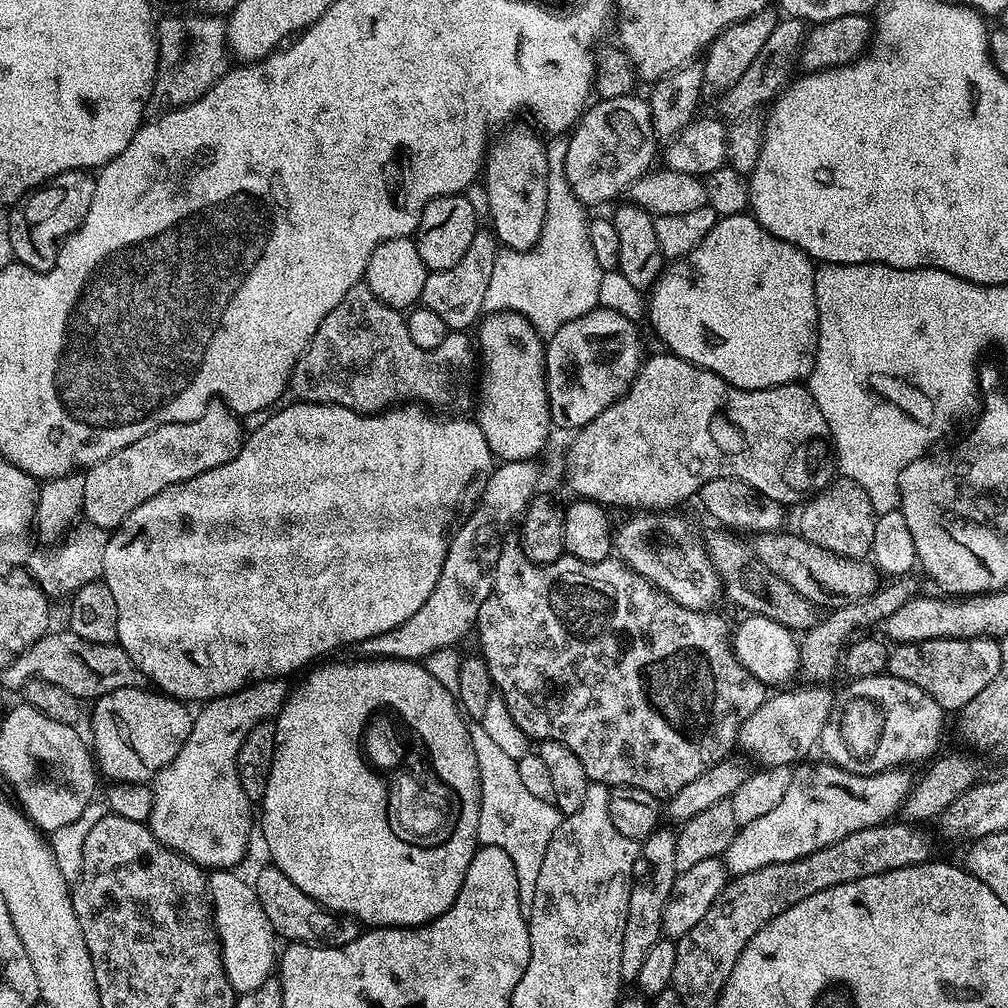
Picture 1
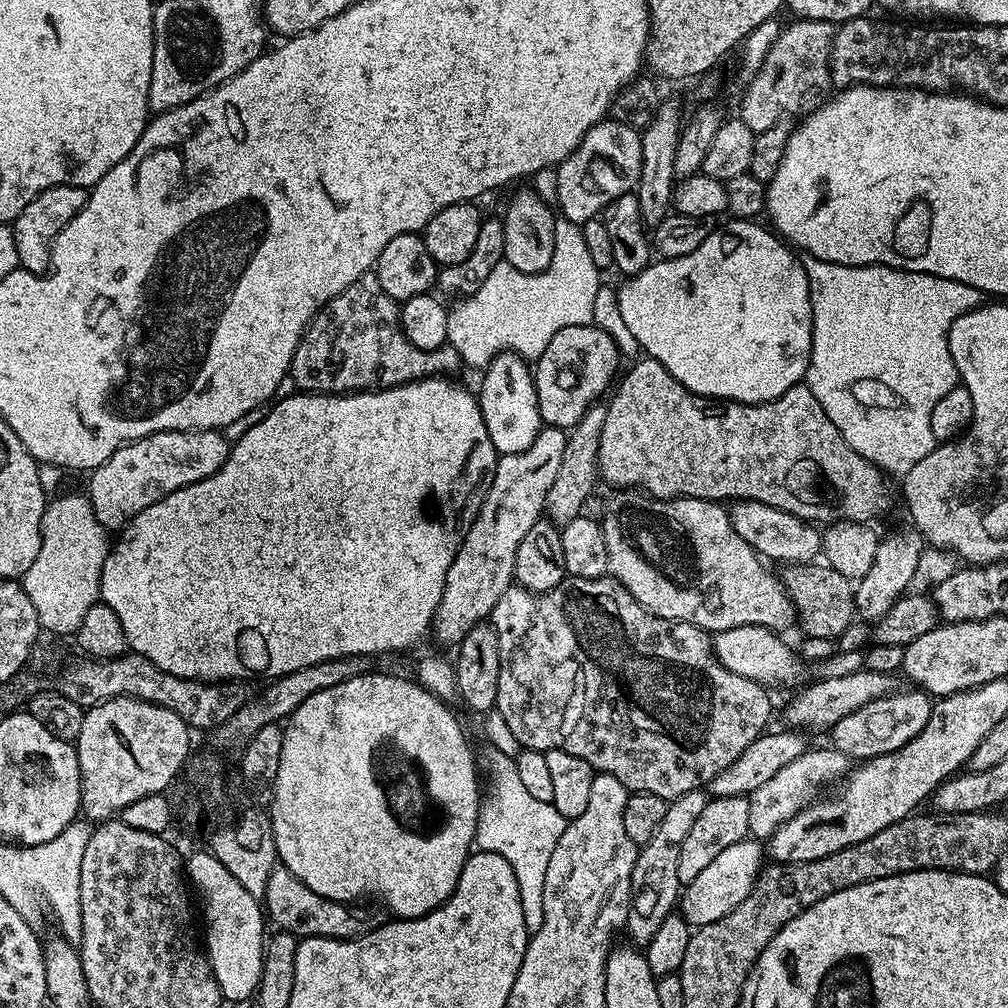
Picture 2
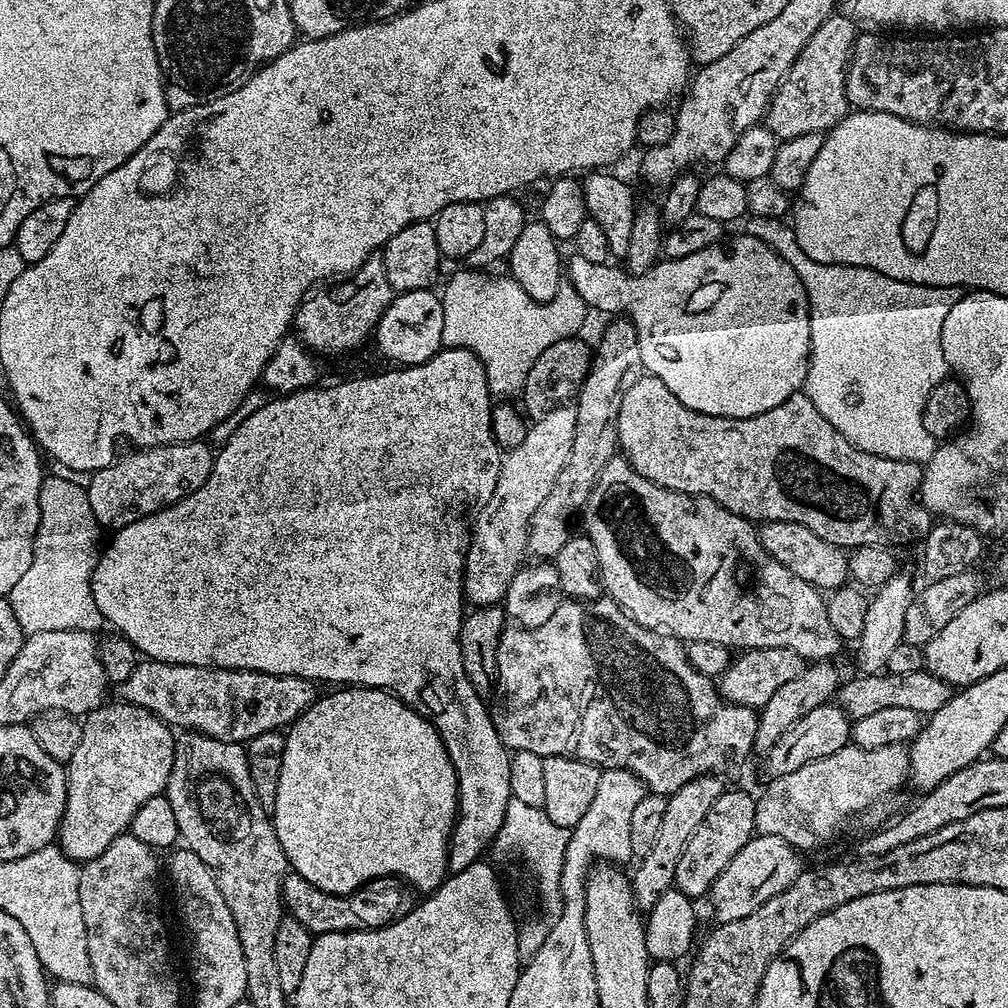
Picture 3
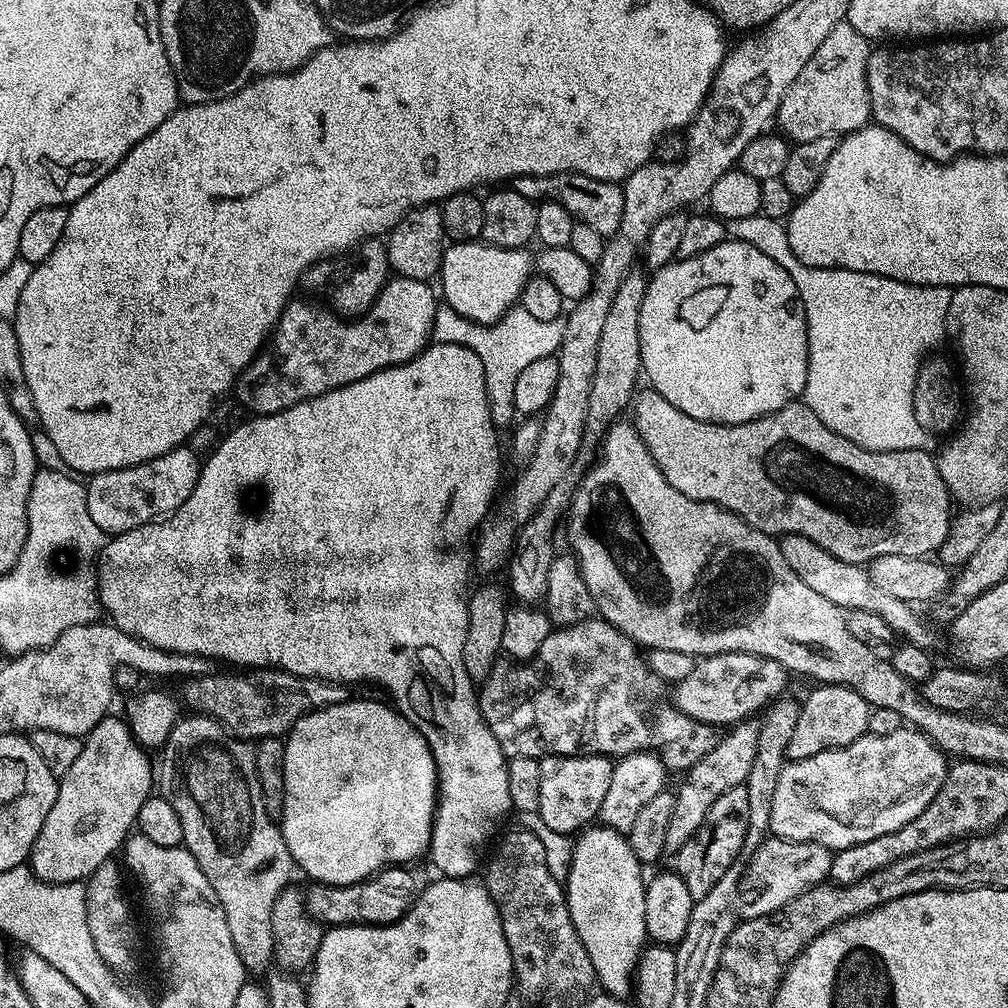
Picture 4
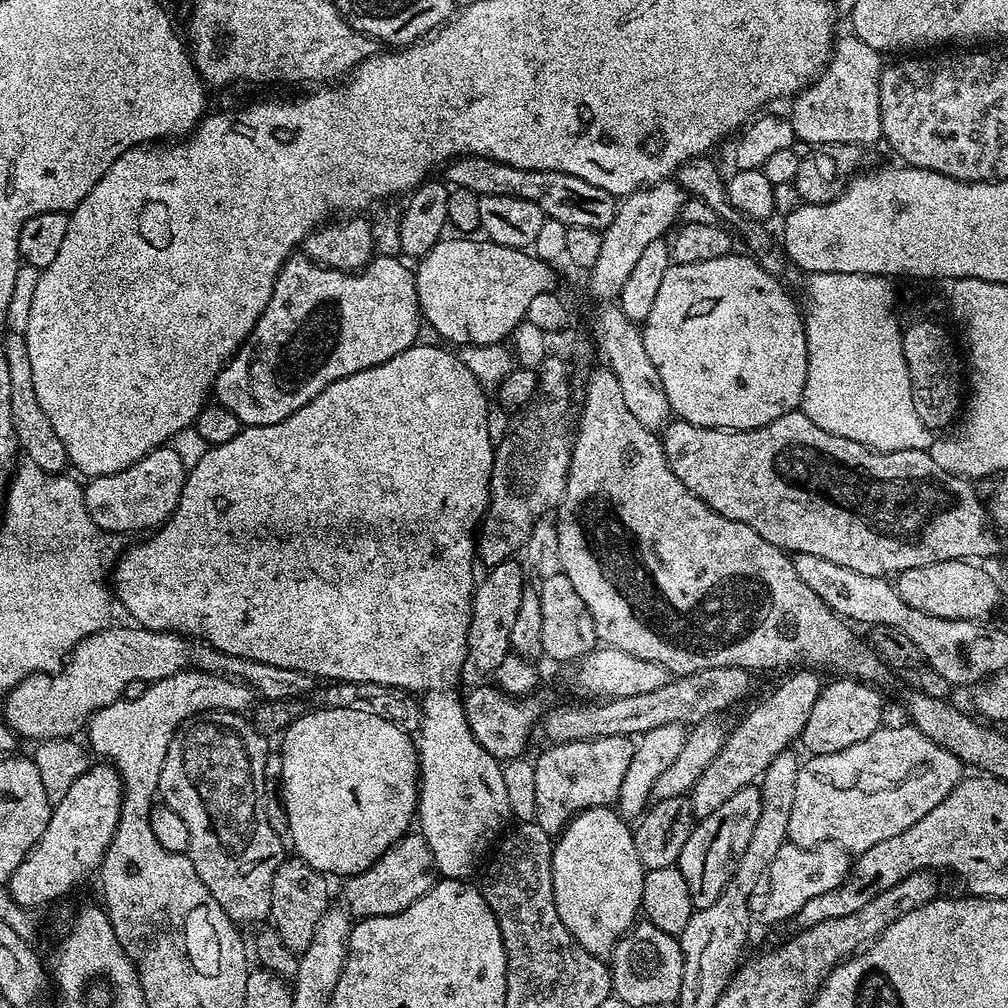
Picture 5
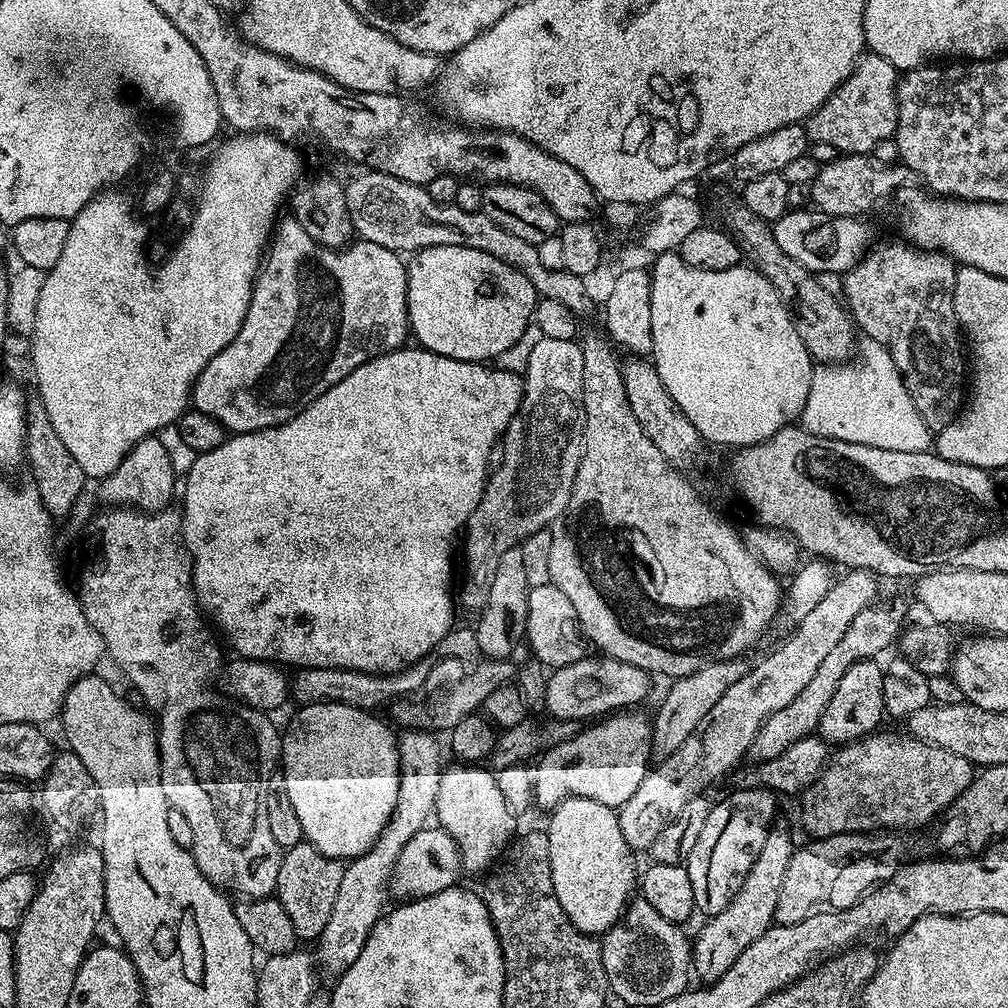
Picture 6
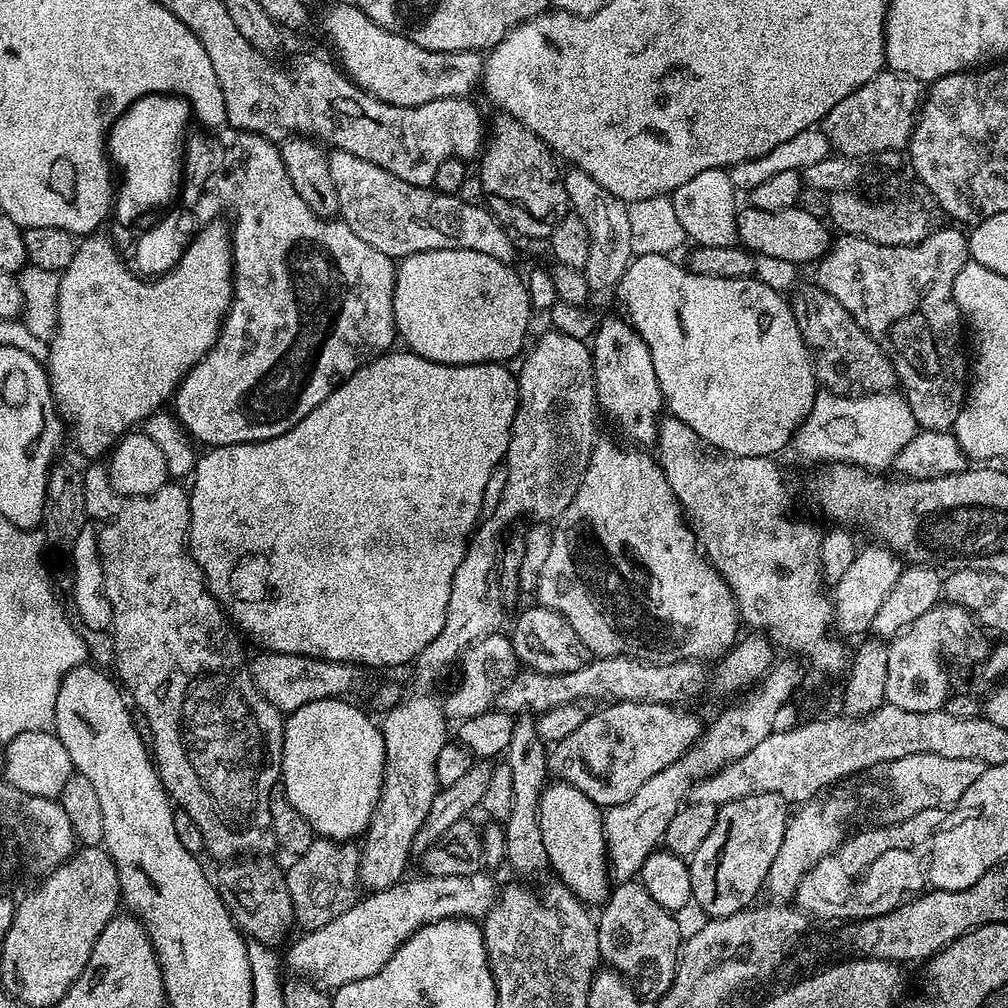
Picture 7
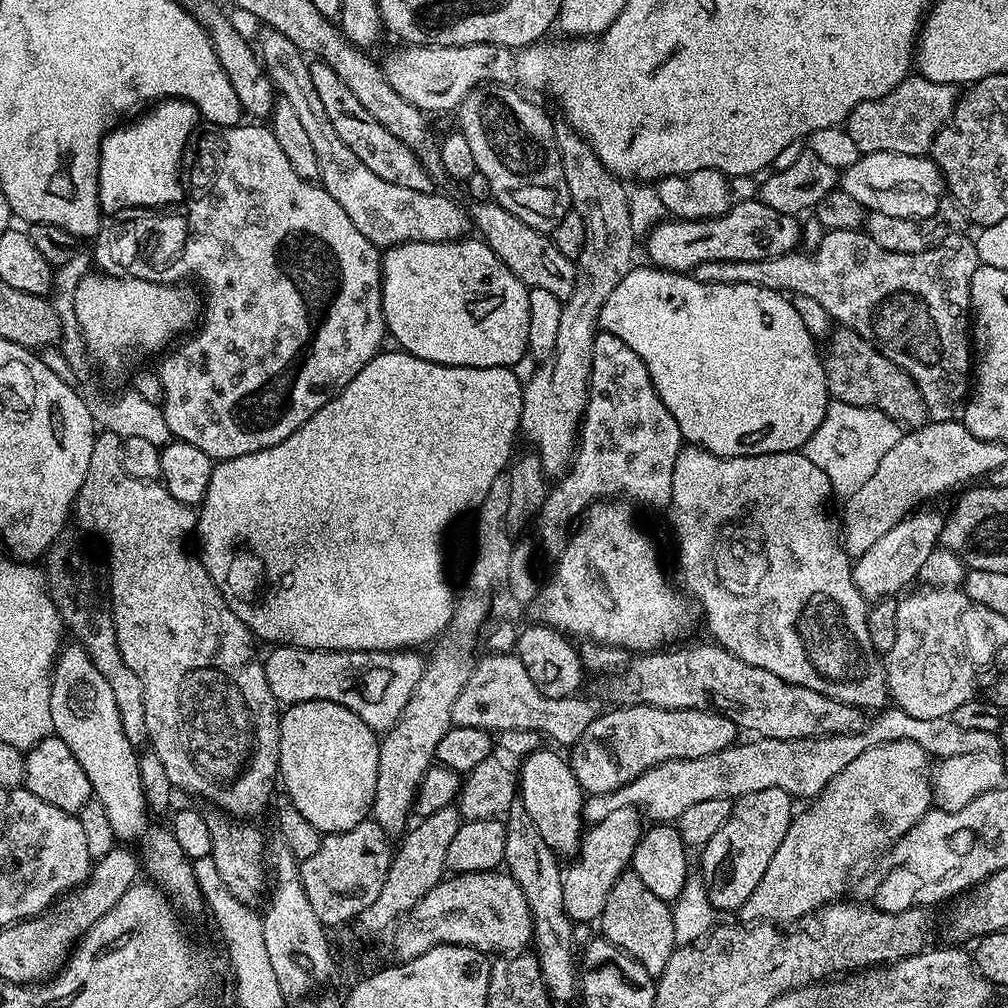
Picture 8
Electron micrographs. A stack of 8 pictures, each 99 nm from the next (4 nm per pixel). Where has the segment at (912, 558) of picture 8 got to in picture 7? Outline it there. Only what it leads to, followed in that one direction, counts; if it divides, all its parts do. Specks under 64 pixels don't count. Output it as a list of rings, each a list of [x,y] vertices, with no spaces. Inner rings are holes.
[[[883,546],[871,547],[861,547],[857,551],[854,562],[850,562],[846,574],[842,574],[834,586],[834,628],[837,633],[845,632],[840,633],[845,637],[859,637],[871,629],[875,614],[881,609],[882,602],[890,594],[902,571],[902,561],[896,553],[889,552]]]

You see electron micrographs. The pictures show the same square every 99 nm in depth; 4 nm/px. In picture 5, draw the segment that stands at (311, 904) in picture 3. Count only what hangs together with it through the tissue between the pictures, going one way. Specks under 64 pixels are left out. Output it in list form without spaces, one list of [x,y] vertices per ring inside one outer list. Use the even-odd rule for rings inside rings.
[[[405,834],[365,872],[347,877],[343,881],[344,889],[341,890],[340,896],[344,899],[343,907],[353,917],[365,920],[371,916],[393,916],[406,910],[414,902],[418,902],[418,898],[425,896],[437,879],[434,854],[428,843],[419,834]]]

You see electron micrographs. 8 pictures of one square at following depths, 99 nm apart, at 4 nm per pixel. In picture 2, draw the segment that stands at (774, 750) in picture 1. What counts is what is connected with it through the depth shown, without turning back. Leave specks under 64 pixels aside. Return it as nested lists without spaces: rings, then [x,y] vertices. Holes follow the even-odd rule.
[[[861,670],[856,673],[843,675],[840,678],[813,679],[792,701],[788,704],[788,720],[793,729],[809,730],[808,728],[824,728],[836,724],[846,714],[854,714],[866,702],[874,702],[878,698],[886,698],[890,694],[901,691],[901,677],[896,674],[878,674]]]

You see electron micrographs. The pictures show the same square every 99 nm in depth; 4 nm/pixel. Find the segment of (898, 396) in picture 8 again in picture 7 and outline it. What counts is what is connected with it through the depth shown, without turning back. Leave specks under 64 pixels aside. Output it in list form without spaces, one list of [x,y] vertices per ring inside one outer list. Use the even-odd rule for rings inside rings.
[[[809,286],[804,293],[795,291],[790,303],[804,345],[812,358],[816,379],[827,391],[836,392],[839,396],[855,396],[886,392],[897,387],[896,367],[880,349],[878,342],[874,342],[874,338],[870,338],[858,322],[854,322],[850,310],[846,310],[838,298],[830,298],[830,294],[822,289]]]

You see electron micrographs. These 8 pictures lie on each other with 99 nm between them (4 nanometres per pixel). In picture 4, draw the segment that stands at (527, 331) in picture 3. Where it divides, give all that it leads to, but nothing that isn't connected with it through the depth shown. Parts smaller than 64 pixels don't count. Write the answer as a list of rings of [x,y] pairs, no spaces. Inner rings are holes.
[[[440,306],[436,309],[432,340],[437,344],[457,344],[474,350],[474,354],[478,354],[478,358],[482,360],[482,370],[486,374],[489,410],[496,414],[501,408],[502,411],[512,414],[516,412],[514,382],[518,382],[518,374],[522,374],[522,370],[530,366],[530,362],[538,362],[538,358],[559,353],[563,333],[560,320],[538,322],[538,318],[533,318],[519,306],[509,308],[501,320],[492,324],[476,324],[459,316],[453,308]]]

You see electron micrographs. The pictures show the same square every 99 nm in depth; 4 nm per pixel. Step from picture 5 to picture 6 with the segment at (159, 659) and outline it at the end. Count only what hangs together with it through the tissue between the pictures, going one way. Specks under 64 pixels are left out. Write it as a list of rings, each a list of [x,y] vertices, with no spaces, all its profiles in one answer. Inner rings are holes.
[[[425,658],[417,660],[408,668],[403,668],[397,672],[359,672],[358,670],[346,670],[345,668],[302,668],[295,673],[294,683],[290,688],[290,696],[293,701],[297,700],[297,705],[305,704],[345,704],[346,706],[354,706],[365,710],[380,710],[385,706],[391,705],[397,700],[412,698],[412,696],[421,691],[426,682],[426,676],[430,674],[433,661]]]

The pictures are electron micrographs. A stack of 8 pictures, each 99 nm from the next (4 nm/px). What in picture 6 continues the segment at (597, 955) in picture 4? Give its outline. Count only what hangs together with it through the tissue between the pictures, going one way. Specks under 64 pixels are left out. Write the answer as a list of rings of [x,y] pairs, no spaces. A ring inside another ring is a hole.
[[[571,796],[566,798],[557,808],[551,809],[546,825],[550,842],[550,878],[554,882],[554,894],[558,894],[558,906],[570,918],[570,922],[579,932],[596,938],[620,922],[630,897],[638,884],[638,867],[634,850],[622,838],[620,817],[617,809],[602,806],[602,802],[594,802],[590,798]]]

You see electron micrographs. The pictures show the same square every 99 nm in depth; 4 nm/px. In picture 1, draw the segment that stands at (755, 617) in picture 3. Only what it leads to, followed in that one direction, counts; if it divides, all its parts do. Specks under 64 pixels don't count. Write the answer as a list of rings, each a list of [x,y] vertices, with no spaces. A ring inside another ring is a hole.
[[[676,510],[667,512],[637,511],[624,525],[617,527],[614,532],[614,552],[619,559],[632,567],[635,572],[642,574],[651,584],[665,592],[674,602],[682,606],[702,612],[713,607],[712,603],[722,596],[722,581],[720,574],[716,572],[714,562],[708,553],[708,545],[705,537],[692,529],[692,524]]]

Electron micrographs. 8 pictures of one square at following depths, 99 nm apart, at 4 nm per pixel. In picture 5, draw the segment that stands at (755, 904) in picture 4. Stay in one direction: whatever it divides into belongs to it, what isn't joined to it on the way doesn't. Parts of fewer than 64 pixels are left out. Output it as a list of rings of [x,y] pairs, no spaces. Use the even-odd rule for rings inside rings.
[[[787,842],[778,854],[774,855],[774,860],[770,862],[766,875],[766,886],[768,889],[764,892],[764,901],[760,905],[755,905],[754,920],[760,924],[776,924],[779,920],[791,921],[802,910],[802,906],[806,906],[806,902],[810,902],[810,898],[818,898],[818,894],[826,894],[833,892],[834,889],[843,884],[850,871],[850,856],[843,848],[839,848],[836,844],[815,844],[809,848],[799,848],[798,845]]]

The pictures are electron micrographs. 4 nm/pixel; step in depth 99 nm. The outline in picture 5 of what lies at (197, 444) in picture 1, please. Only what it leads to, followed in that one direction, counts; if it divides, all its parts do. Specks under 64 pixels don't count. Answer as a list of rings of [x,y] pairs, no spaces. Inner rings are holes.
[[[172,446],[155,448],[134,466],[118,474],[91,477],[84,484],[84,501],[94,526],[103,532],[144,532],[155,530],[172,517],[184,489],[186,469]]]

